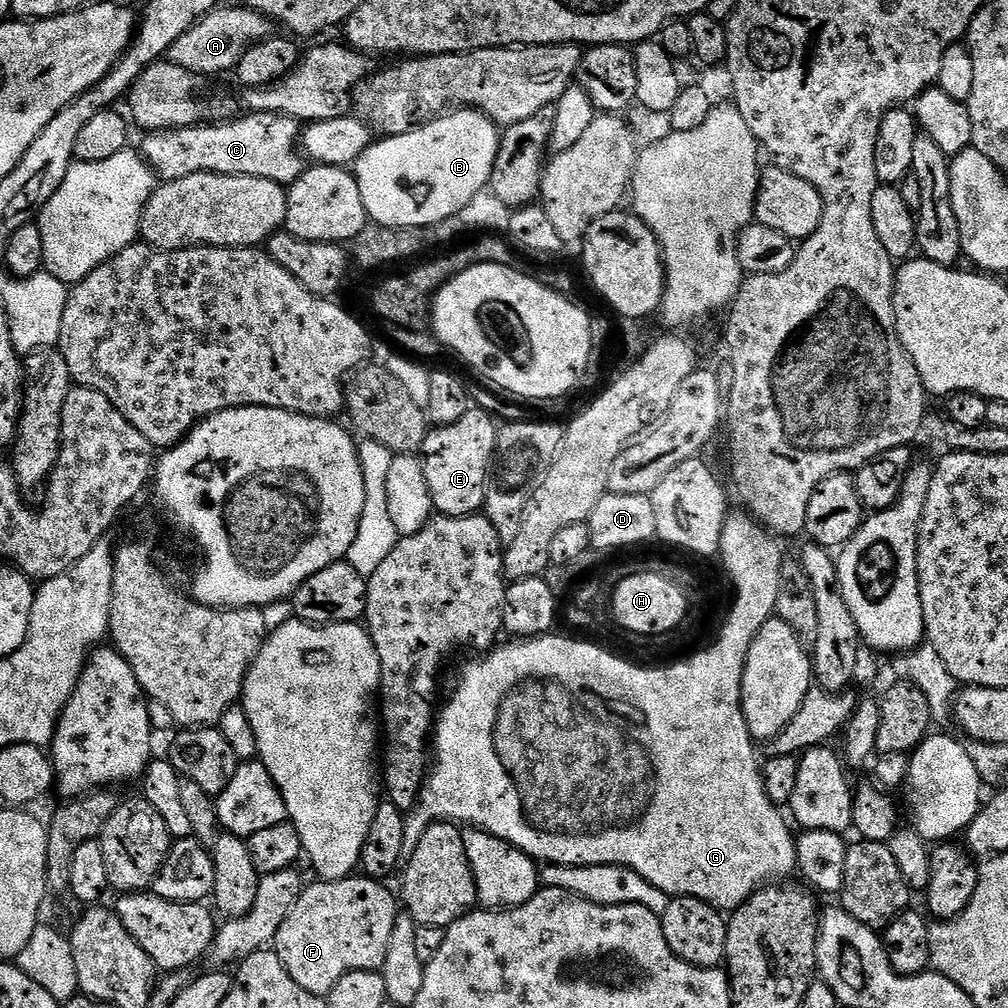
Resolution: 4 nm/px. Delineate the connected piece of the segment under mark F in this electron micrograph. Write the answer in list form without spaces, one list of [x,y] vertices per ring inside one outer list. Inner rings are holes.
[[[363,874],[319,883],[305,887],[286,922],[282,922],[278,955],[299,988],[324,998],[348,972],[383,969],[398,909],[389,885]]]

